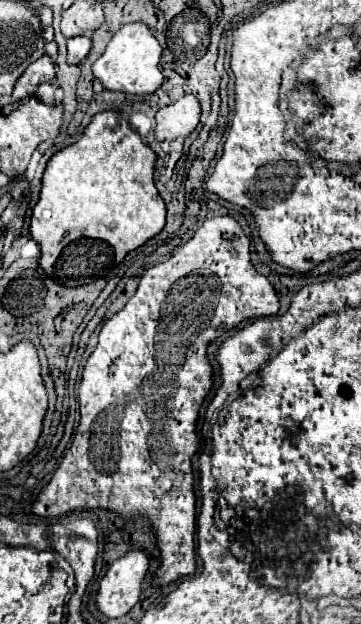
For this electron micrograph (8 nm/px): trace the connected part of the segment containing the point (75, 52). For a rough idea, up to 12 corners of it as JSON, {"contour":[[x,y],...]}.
{"contour":[[90,36],[68,40],[68,62],[80,64],[92,48]]}

